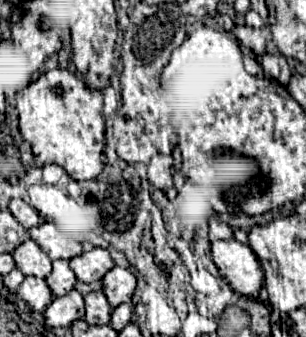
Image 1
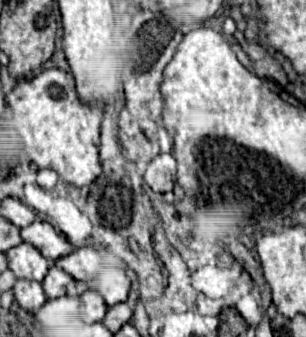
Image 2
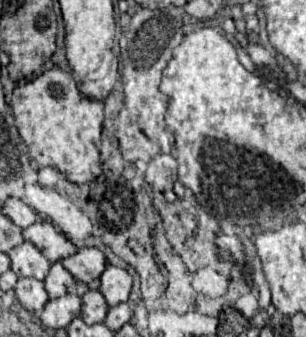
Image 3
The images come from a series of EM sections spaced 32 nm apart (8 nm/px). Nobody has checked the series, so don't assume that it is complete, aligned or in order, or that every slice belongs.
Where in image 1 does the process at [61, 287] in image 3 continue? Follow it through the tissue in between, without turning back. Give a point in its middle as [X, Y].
[62, 280]

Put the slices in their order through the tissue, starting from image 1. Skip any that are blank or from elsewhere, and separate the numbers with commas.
1, 3, 2

